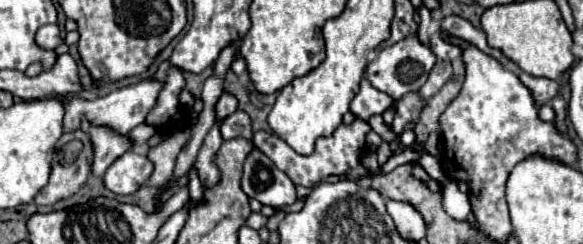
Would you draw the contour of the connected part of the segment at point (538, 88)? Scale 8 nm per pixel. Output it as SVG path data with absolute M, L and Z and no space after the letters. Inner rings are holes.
M515 68L515 72L517 72L519 80L529 88L529 92L531 92L531 96L539 108L545 106L547 102L551 102L553 98L561 96L561 90L563 90L561 82L549 80L549 78L535 78L535 76L531 76L523 70L517 70L517 68Z

